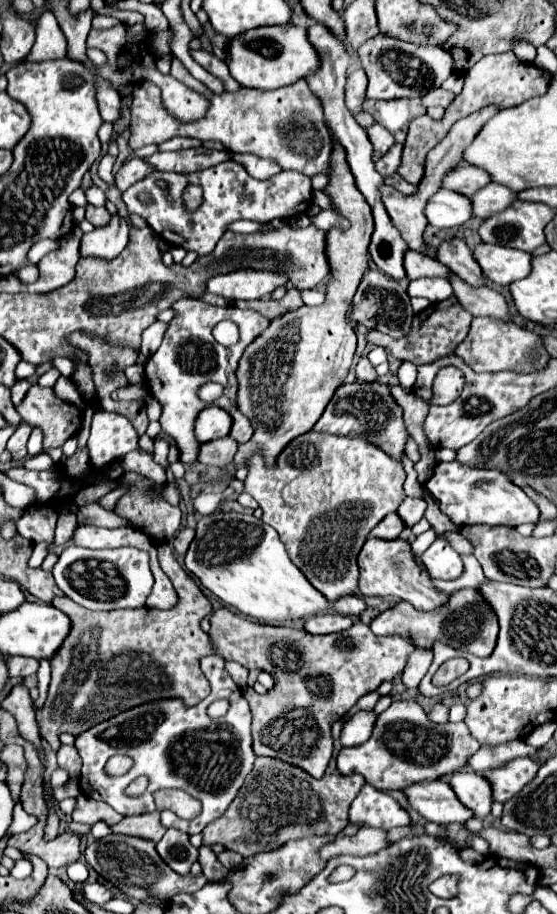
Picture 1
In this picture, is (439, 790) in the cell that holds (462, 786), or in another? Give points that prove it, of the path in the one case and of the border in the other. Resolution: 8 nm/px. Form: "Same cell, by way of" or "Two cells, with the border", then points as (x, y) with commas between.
Two cells, with the border (448, 783), (453, 793), (458, 797), (459, 803), (470, 809), (474, 813), (474, 817)

